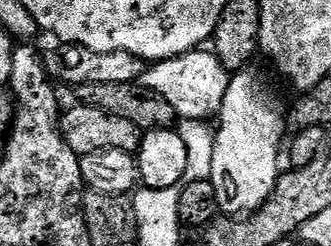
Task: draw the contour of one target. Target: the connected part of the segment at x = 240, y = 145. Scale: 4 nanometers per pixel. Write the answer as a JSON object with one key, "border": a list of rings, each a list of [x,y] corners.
{"border":[[[251,72],[234,75],[217,115],[213,144],[213,168],[209,181],[217,191],[217,204],[227,216],[250,216],[269,200],[281,173],[279,145],[283,142],[285,118],[267,99],[263,86]]]}

